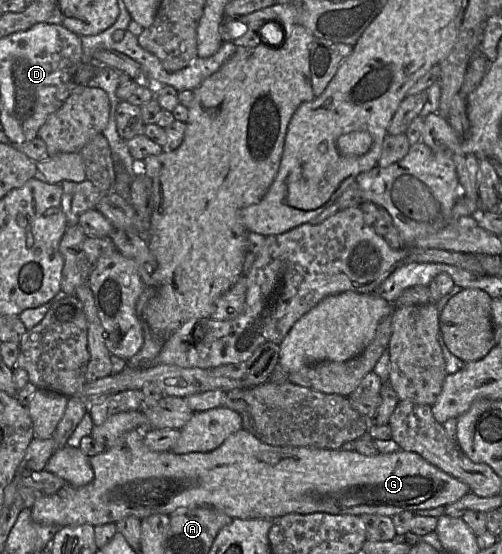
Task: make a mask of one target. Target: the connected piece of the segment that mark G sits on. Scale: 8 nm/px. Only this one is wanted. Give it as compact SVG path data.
M243 428L226 438L217 449L201 453L176 454L169 451L152 451L144 442L142 430L124 433L112 447L90 457L94 472L92 482L76 487L67 483L58 492L38 498L31 506L31 518L40 525L92 526L116 523L127 516L143 519L152 514L170 515L173 512L200 506L215 508L231 518L274 519L285 514L385 515L392 517L401 512L446 506L456 502L471 490L467 484L426 461L418 453L399 450L366 456L356 450L278 447L260 441Z

